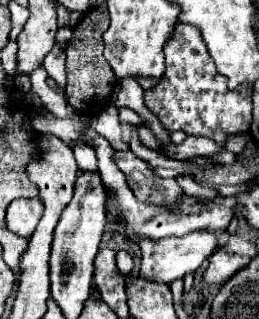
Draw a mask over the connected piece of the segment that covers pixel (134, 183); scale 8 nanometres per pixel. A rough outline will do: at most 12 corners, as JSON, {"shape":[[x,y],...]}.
{"shape":[[131,150],[113,160],[139,202],[177,206],[181,186]]}

